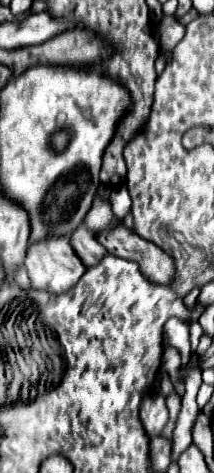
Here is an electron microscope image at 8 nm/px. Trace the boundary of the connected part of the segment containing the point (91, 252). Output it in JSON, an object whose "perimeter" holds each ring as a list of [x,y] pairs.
{"perimeter":[[[80,225],[80,227],[72,233],[70,241],[72,241],[74,251],[76,251],[78,257],[84,261],[86,267],[92,267],[94,263],[100,263],[100,261],[108,255],[108,251],[98,243],[98,239],[96,239],[94,235],[86,229],[86,225]]]}

